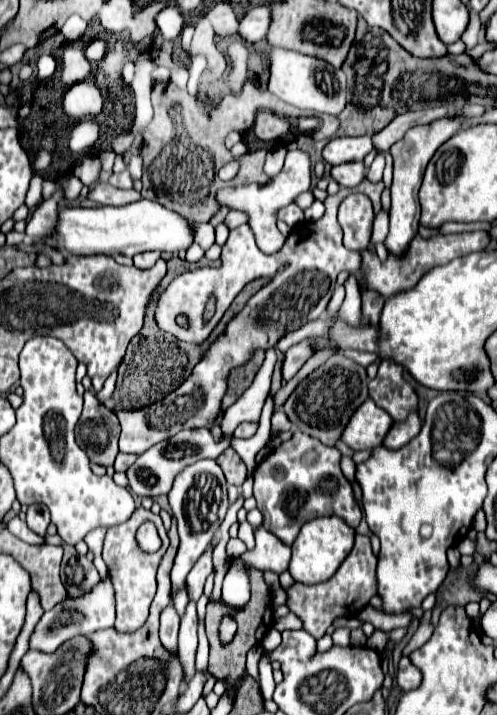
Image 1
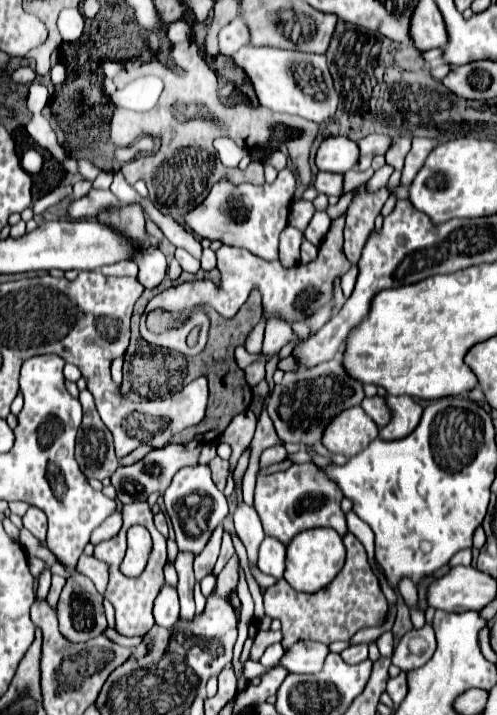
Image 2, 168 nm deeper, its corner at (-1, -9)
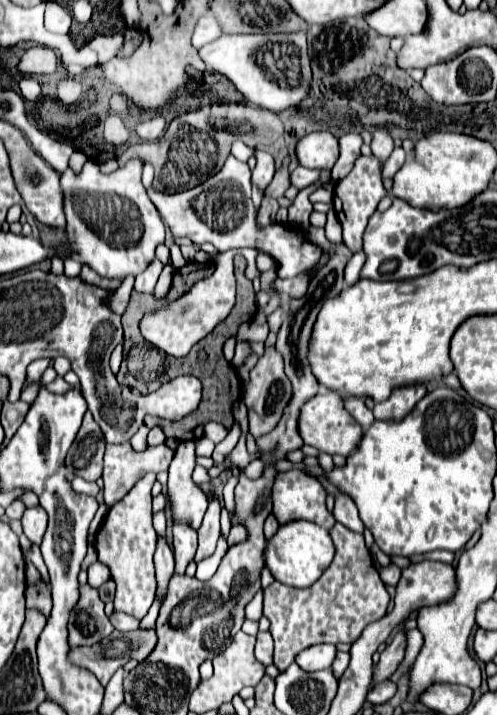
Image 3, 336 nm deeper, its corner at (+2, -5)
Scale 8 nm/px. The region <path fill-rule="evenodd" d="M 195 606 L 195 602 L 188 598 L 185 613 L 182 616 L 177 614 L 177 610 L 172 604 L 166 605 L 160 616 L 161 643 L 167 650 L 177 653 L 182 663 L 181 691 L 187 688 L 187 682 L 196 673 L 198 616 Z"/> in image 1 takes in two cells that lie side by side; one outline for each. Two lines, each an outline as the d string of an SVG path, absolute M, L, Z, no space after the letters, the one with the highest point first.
M188 598L188 603L185 608L185 613L180 616L180 627L178 631L178 656L182 663L183 668L183 680L180 690L187 688L187 682L190 677L196 673L196 660L195 655L198 649L197 642L197 610L196 604Z
M172 604L166 605L160 616L160 640L163 646L171 652L178 652L178 631L180 616Z

